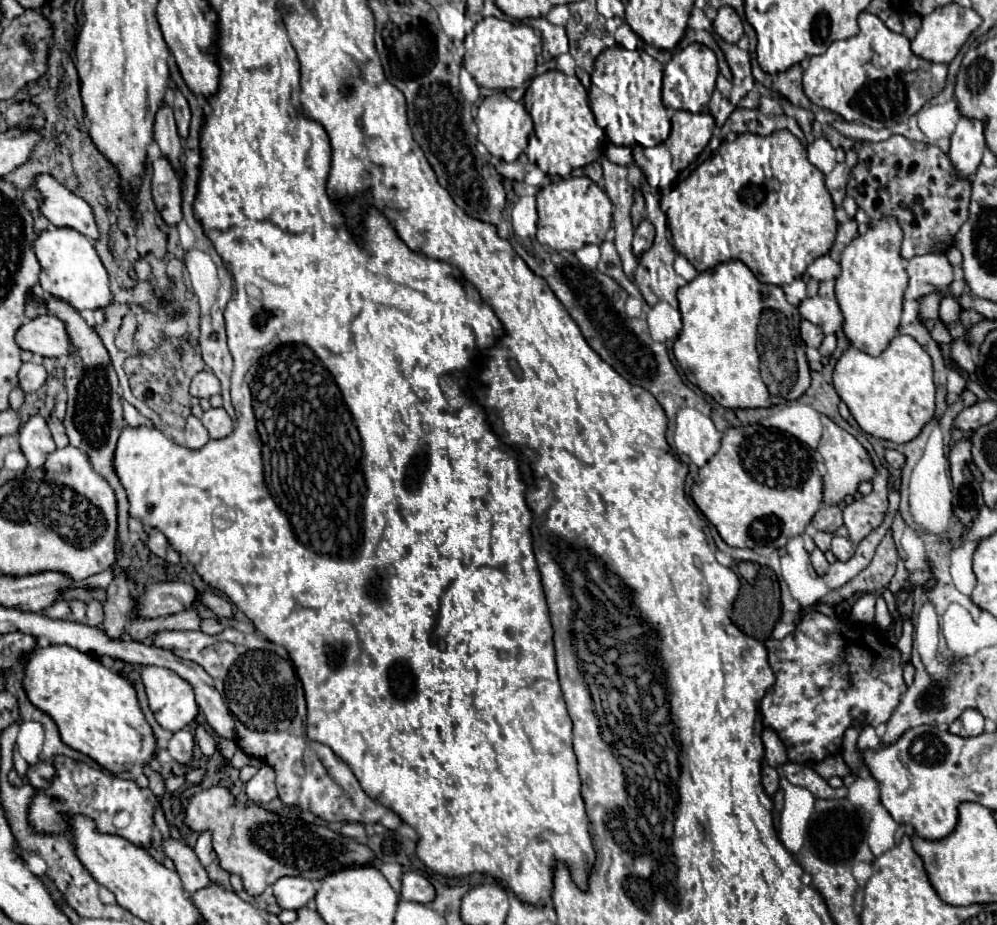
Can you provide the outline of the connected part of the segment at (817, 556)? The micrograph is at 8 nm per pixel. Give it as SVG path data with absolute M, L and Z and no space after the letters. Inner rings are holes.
M815 549L815 551L811 553L811 565L813 565L813 569L817 571L817 575L819 575L819 577L823 577L823 575L827 573L827 567L829 567L829 563L827 563L825 555L823 555L819 549Z

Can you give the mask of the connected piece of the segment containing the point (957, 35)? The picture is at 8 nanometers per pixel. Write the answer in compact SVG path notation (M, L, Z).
M949 3L943 7L937 7L931 15L923 17L923 25L917 31L915 39L911 41L911 51L927 61L933 63L951 63L953 57L959 53L963 43L969 39L969 35L981 25L981 17L973 9L965 9L957 3Z

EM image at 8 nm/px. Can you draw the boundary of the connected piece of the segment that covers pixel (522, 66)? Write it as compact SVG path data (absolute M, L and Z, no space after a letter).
M483 17L475 29L465 37L463 66L477 81L479 87L487 89L517 89L535 77L537 51L541 35L525 23L513 23L497 17Z

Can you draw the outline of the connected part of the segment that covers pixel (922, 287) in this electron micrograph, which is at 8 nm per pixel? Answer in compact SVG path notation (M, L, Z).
M943 251L915 255L907 261L909 287L905 299L921 299L935 291L947 291L953 283L953 265Z

